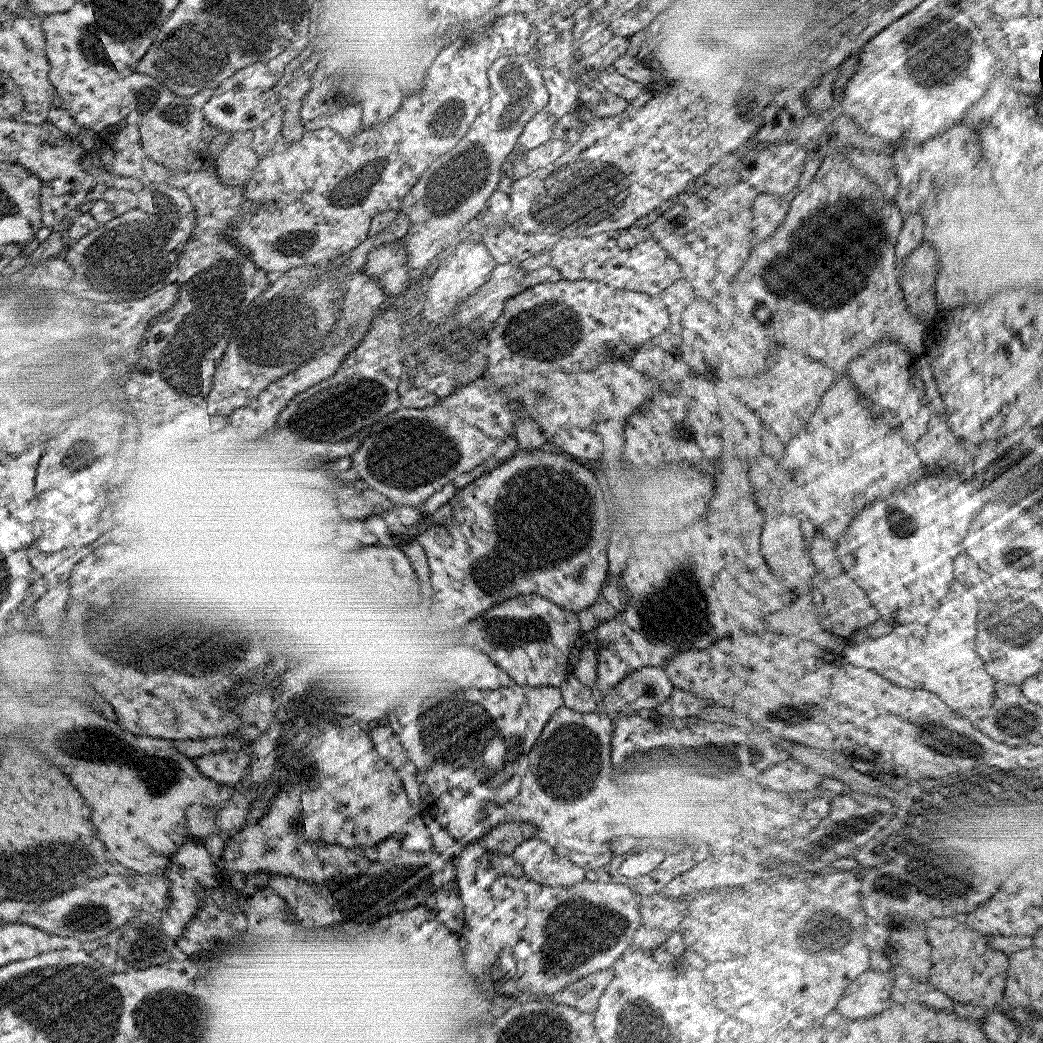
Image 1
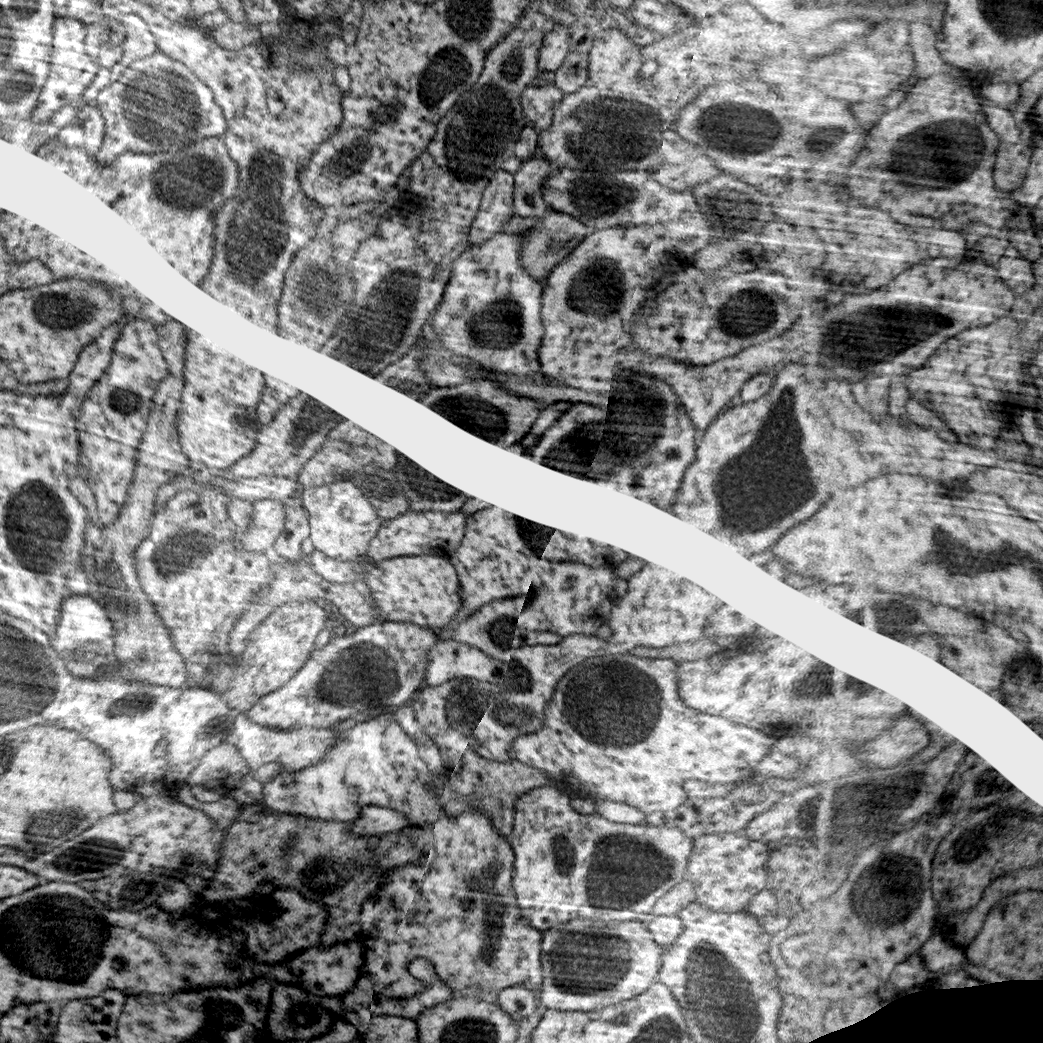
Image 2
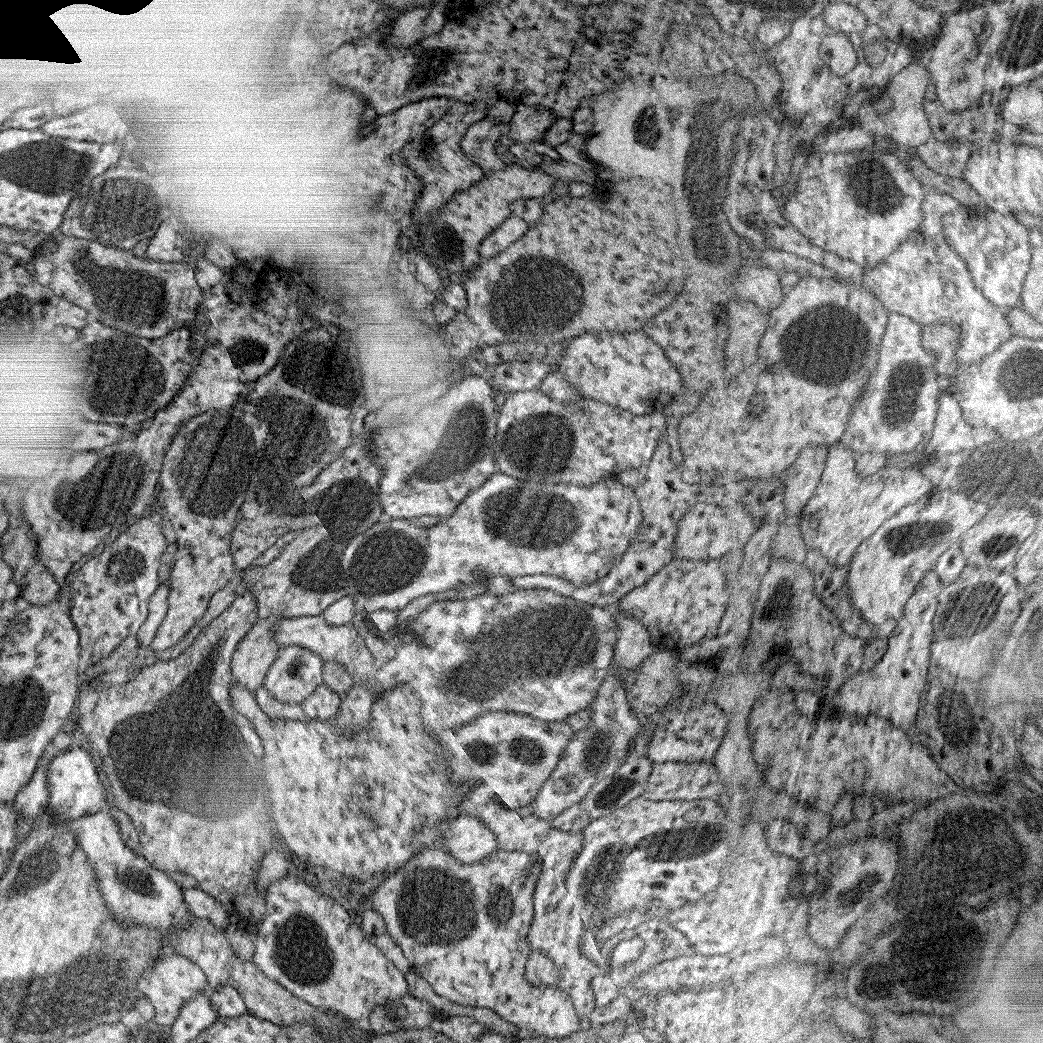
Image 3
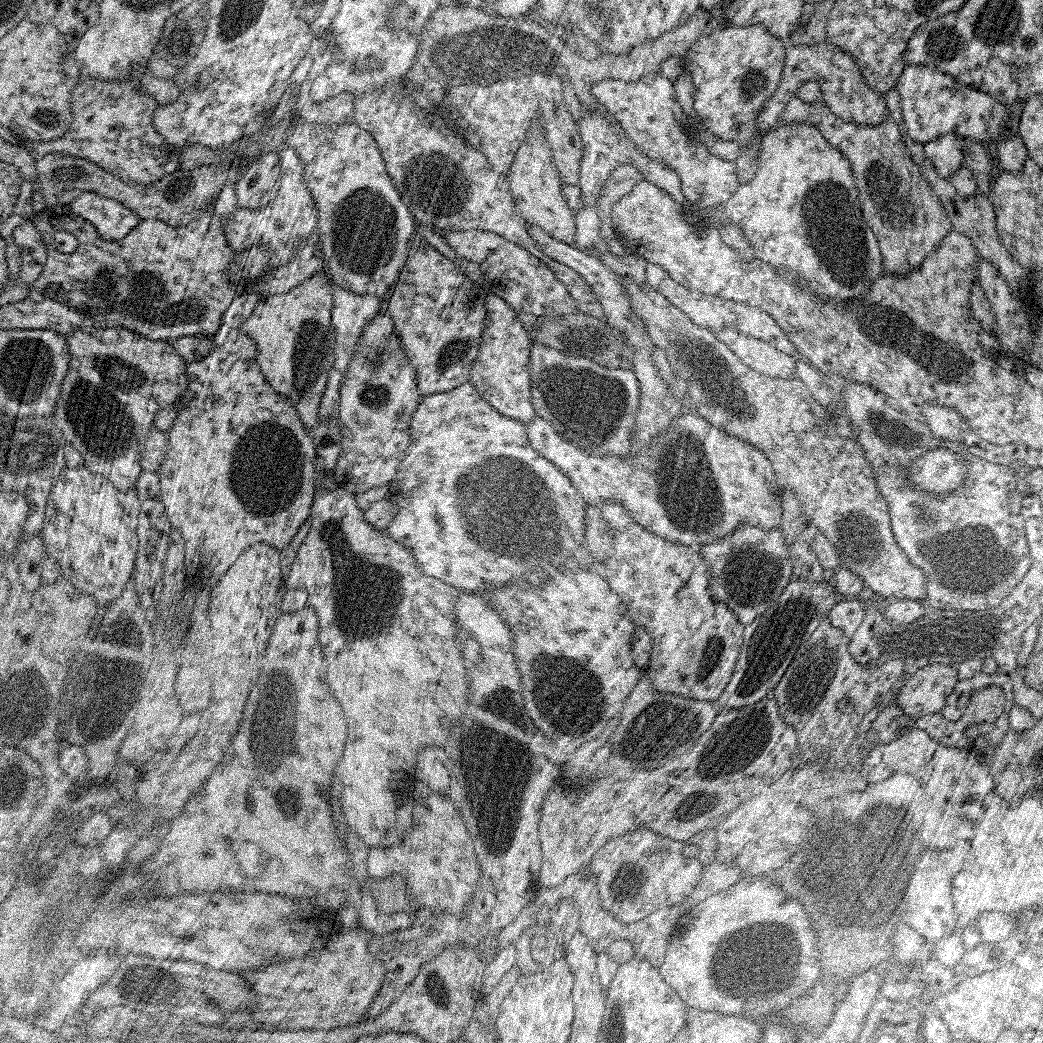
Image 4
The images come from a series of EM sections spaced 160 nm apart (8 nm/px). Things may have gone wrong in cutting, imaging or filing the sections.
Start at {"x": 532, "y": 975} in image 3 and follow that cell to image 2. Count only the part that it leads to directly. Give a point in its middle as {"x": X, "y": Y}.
{"x": 338, "y": 870}

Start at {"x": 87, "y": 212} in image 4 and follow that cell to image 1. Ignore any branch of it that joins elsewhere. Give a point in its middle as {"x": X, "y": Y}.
{"x": 54, "y": 1013}

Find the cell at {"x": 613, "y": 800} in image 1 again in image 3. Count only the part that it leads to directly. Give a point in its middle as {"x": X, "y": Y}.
{"x": 561, "y": 897}

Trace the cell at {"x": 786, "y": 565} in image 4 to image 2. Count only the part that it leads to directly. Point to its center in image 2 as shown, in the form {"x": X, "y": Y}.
{"x": 541, "y": 248}

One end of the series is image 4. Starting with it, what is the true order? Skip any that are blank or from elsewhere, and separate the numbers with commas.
4, 2, 1, 3

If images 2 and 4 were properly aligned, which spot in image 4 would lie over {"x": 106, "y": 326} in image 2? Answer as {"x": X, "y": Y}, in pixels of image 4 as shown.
{"x": 734, "y": 148}

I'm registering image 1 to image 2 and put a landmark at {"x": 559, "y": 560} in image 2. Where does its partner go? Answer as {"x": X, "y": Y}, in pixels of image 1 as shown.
{"x": 527, "y": 600}

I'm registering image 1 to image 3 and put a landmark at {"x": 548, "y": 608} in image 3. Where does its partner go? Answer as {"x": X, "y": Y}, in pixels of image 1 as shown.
{"x": 555, "y": 481}

